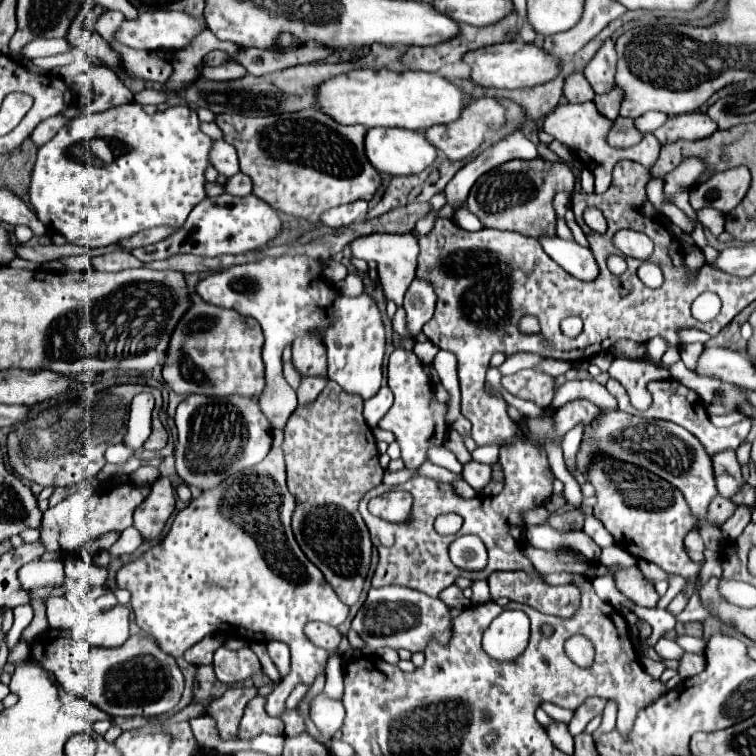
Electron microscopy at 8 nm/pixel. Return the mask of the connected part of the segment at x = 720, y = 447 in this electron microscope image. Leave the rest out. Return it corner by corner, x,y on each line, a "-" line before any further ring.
609,379
609,381
607,381
607,389
609,389
609,393
617,399
621,411
631,413
631,415
639,415
639,417
647,417
647,419
665,419
665,421
677,423
677,425
685,427
689,433
693,433
693,435
705,445
705,449
707,449
709,455
717,455
717,453
729,451
729,449
731,449
731,451
737,451
739,445
747,439
747,433
749,433
749,429
751,429
751,421
749,421
749,419
743,419
743,421
739,421
739,423
735,423
735,425
731,425
731,427
727,427
727,429
715,427
715,425
709,421
709,415
705,413
707,409
705,409
705,405
703,405
703,401
699,401
697,395
695,395
691,389
687,389
685,385
681,385
681,383
675,381
675,379
651,381
651,383
649,383
649,393
651,393
651,397
653,397
653,403
651,403
649,411
637,411
637,409
631,405
631,401
629,401
627,389
625,389
619,381

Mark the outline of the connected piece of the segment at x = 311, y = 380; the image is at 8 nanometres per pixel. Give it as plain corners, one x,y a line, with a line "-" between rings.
303,377
301,379
301,387
297,389
297,397
301,405
309,405
313,403
313,399
317,399
317,395
323,391
327,379
317,379
317,377

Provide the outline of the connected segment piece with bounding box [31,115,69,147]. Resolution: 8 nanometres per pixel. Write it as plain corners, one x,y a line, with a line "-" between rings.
55,115
55,117
49,117
49,119
41,121
41,123
35,127
35,131
31,133
33,143
35,143
37,147
45,145
45,141
49,141
61,127
67,125
67,121
69,121
69,119
63,117
63,115

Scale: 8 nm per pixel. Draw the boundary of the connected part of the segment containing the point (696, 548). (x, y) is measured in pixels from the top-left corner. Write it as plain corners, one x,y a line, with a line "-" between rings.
690,531
684,540
684,546
686,548
686,553
693,560
702,563
705,560
704,552
704,543
696,531

